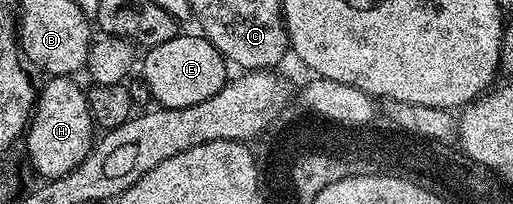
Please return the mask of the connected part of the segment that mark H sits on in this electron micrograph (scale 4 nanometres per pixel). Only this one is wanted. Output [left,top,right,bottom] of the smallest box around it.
[23,76,95,180]

